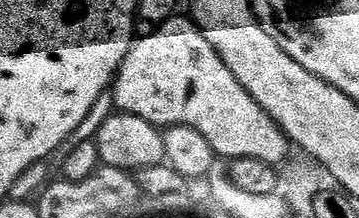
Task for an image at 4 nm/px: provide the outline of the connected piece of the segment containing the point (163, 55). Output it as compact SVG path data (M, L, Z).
M176 16L154 34L144 34L125 56L113 83L114 109L160 128L197 128L220 159L252 158L279 168L288 161L289 139L241 88L237 76L205 40L190 17Z

